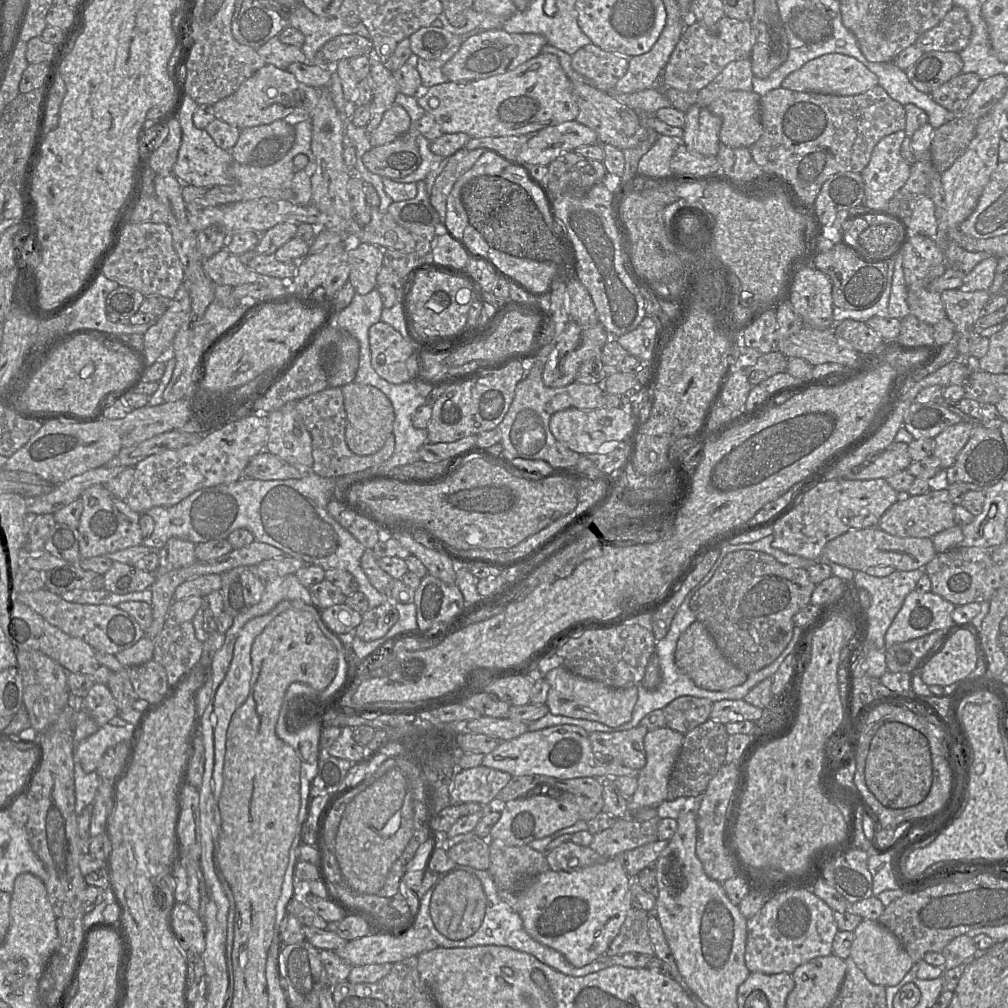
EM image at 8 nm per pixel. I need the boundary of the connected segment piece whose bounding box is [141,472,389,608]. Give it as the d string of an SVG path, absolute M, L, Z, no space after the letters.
M308 472L299 479L262 481L242 478L229 484L200 489L174 506L149 509L146 514L154 519L155 528L150 537L144 538L141 545L161 549L170 538L188 540L197 545L203 542L227 539L234 530L245 528L254 535L256 541L274 546L290 557L300 559L307 564L321 566L325 571L335 568L351 573L358 583L358 591L366 596L369 608L378 607L389 597L381 594L372 586L361 567L361 558L366 549L327 511L329 501L335 498L335 486L335 478L323 478Z

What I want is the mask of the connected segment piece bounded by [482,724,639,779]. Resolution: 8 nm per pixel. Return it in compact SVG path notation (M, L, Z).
M570 724L527 731L514 739L501 741L491 753L484 756L482 765L507 772L512 777L538 774L557 779L604 779L620 776L637 777L639 772L616 761L605 761L597 757L590 743L589 733L579 726Z

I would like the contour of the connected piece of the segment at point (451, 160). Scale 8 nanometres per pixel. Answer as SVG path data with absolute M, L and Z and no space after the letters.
M459 150L444 158L441 164L432 170L425 178L426 188L430 195L430 203L437 211L441 223L445 224L447 198L454 183L472 166L472 159L465 159L467 152Z

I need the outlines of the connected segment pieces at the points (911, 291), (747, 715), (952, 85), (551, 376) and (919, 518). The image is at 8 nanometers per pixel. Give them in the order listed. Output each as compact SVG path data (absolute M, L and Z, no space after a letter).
M908 288L906 301L910 314L929 325L934 326L947 318L941 293L931 292L928 288Z
M725 699L712 704L709 719L722 724L746 720L756 722L762 713L763 709L747 703L744 699Z
M963 73L951 78L931 93L933 100L952 112L961 112L982 79L975 73Z
M571 320L564 332L559 336L559 341L554 346L544 365L542 372L544 384L551 388L559 388L574 382L580 365L595 356L600 357L603 346L611 338L600 322L592 327L582 327Z
M936 482L923 495L901 496L880 518L878 527L899 537L932 538L937 533L956 525L954 507L948 489L942 482Z

